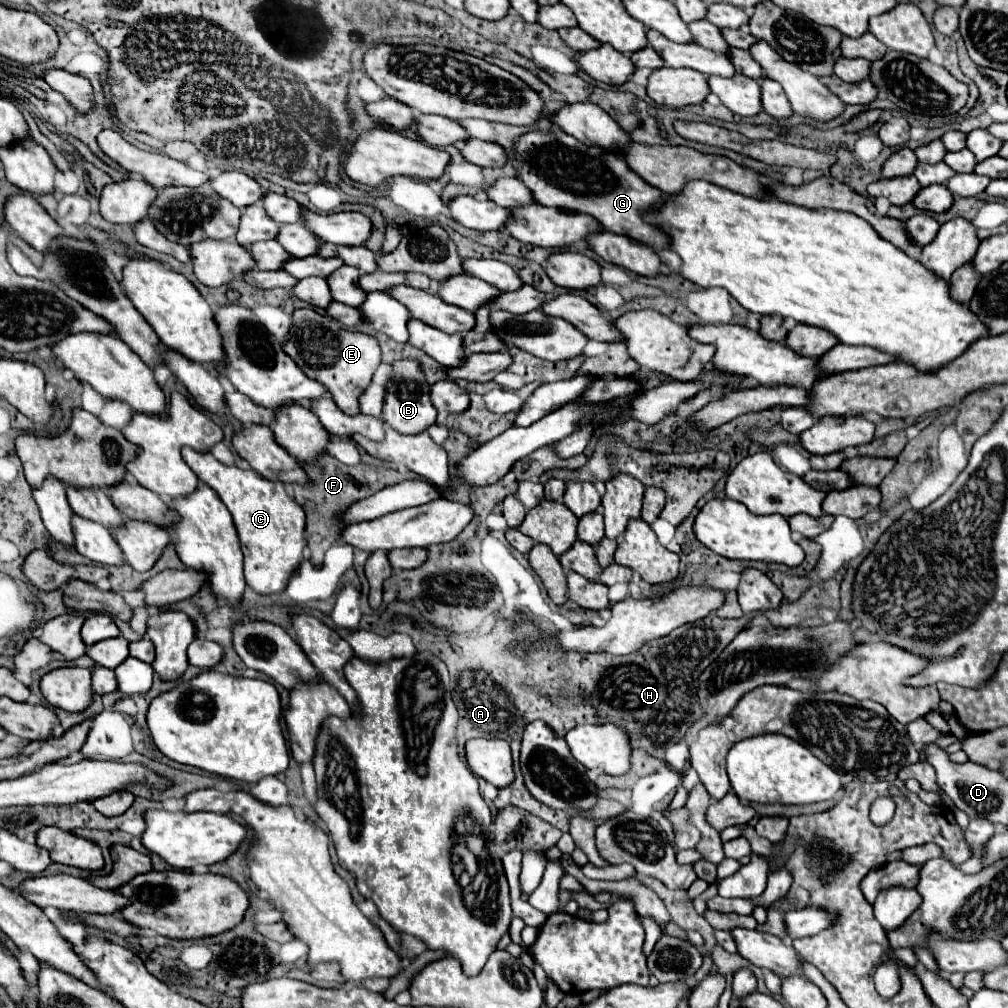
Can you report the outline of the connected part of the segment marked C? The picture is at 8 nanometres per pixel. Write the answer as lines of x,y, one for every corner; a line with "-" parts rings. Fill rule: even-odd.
191,448
181,450
187,466
197,474
201,482
211,486
221,502
233,516
235,528
239,532
243,556
245,556
245,580
251,590
259,594
279,594
287,588
289,578
297,572
303,562
305,540
305,512
291,500
285,486
279,482
269,482
253,470
241,470
237,466
225,466
213,458
211,452
199,454

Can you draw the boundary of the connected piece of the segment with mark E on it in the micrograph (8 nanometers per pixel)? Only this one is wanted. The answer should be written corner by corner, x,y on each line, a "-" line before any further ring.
299,308
293,312
291,336
285,342
283,350
309,378
329,388
335,404
347,416
359,414
359,396
371,384
373,372
381,364
381,350
373,336
343,330
339,322
333,322
329,316
319,314
317,308

